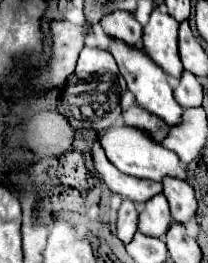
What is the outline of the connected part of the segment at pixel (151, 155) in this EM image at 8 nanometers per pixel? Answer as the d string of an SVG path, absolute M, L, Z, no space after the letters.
M120 124L108 128L102 136L100 136L100 146L106 152L106 158L122 172L128 176L136 176L136 178L148 178L154 182L162 182L162 178L166 176L174 176L180 180L188 180L188 172L186 166L180 162L180 158L166 150L162 144L152 144L148 142L148 136L140 136L140 132L136 132L136 128L124 128Z

